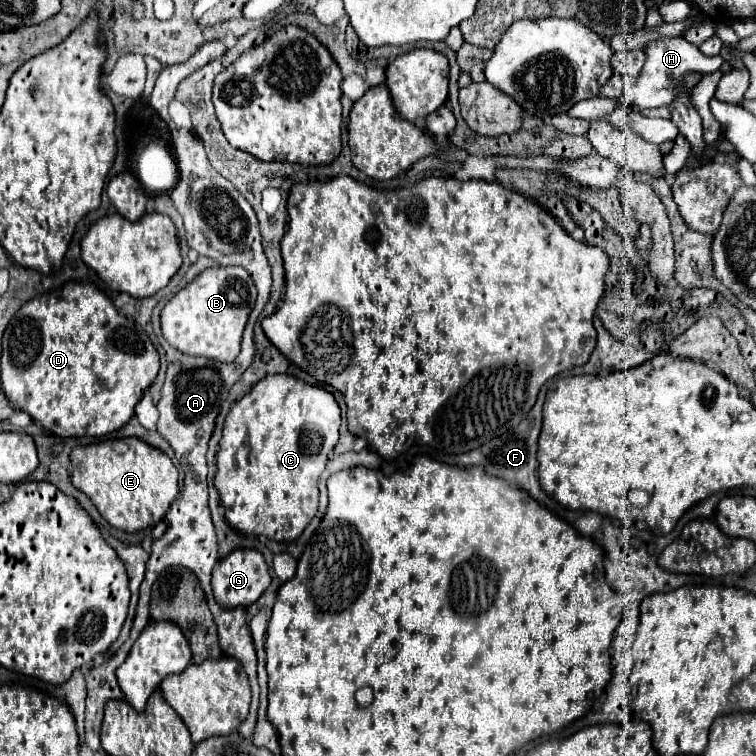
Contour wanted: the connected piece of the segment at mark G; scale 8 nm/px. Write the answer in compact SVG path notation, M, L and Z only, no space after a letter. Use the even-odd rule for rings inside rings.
M236 549L224 559L218 561L212 573L212 591L218 601L218 605L226 609L236 609L236 607L248 607L260 599L260 595L268 589L270 585L270 573L268 565L262 557L260 551L256 549Z

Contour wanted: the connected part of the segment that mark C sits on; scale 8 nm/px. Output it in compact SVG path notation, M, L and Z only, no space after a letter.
M266 375L262 381L258 381L250 393L246 393L240 401L236 401L226 417L224 423L224 431L222 431L222 439L220 439L220 451L216 455L216 477L214 477L214 485L218 489L220 495L220 503L226 509L226 521L240 533L252 533L252 535L266 535L268 539L274 541L294 541L296 537L302 535L302 531L306 529L306 525L312 521L312 517L318 511L318 479L326 467L328 461L328 453L334 449L336 441L338 441L338 427L340 427L340 407L334 399L332 393L328 393L322 387L314 387L308 385L302 379L296 379L292 375Z

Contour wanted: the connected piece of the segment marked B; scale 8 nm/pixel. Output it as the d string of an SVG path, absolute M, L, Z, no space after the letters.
M238 265L204 269L192 283L178 291L162 309L164 339L186 355L200 355L232 363L240 353L240 341L256 303L256 287L246 269Z

